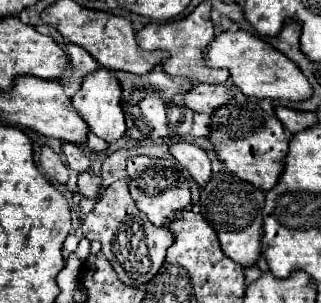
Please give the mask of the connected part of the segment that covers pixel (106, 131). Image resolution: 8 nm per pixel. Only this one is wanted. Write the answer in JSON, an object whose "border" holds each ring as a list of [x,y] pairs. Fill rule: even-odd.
{"border":[[[104,68],[84,76],[82,88],[72,98],[76,110],[88,122],[90,132],[94,132],[98,138],[102,138],[106,142],[116,142],[126,132],[126,120],[124,120],[124,110],[122,110],[122,102],[120,100],[122,100],[122,86],[120,86],[118,78],[114,76],[114,72],[104,70]]]}

